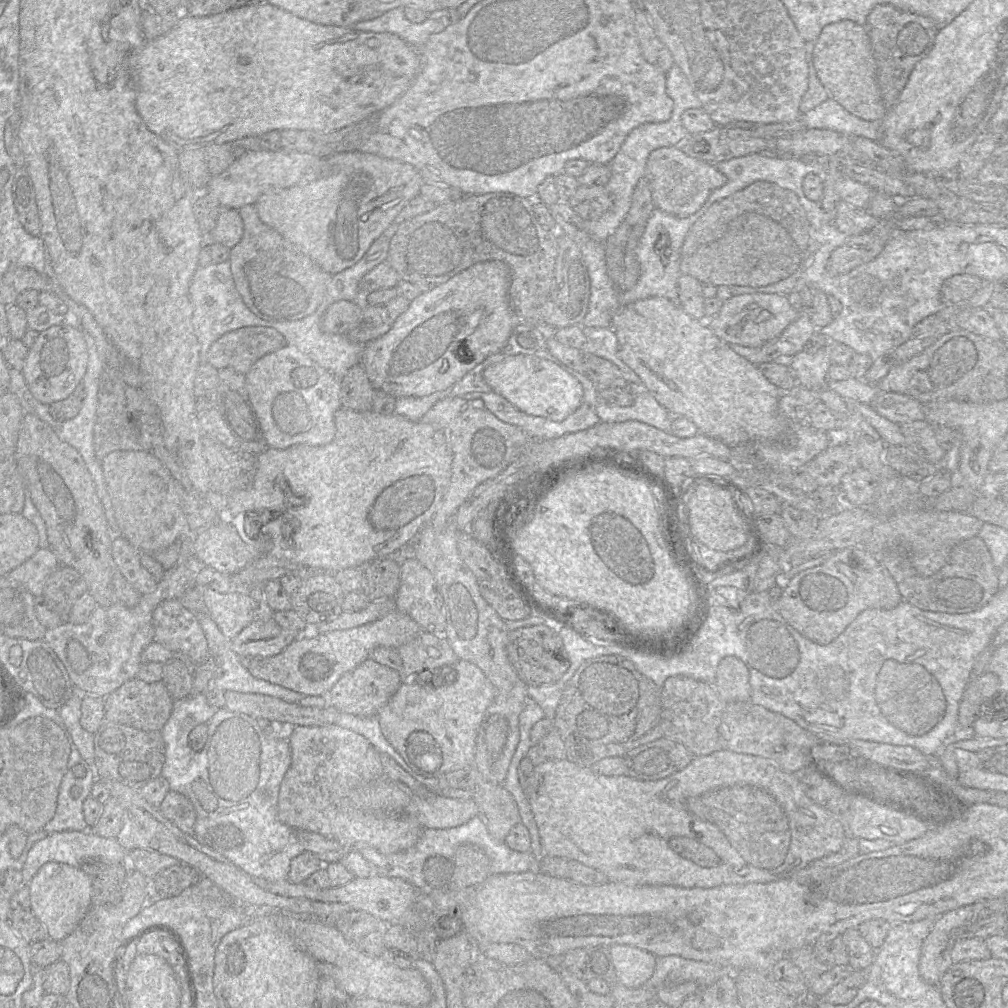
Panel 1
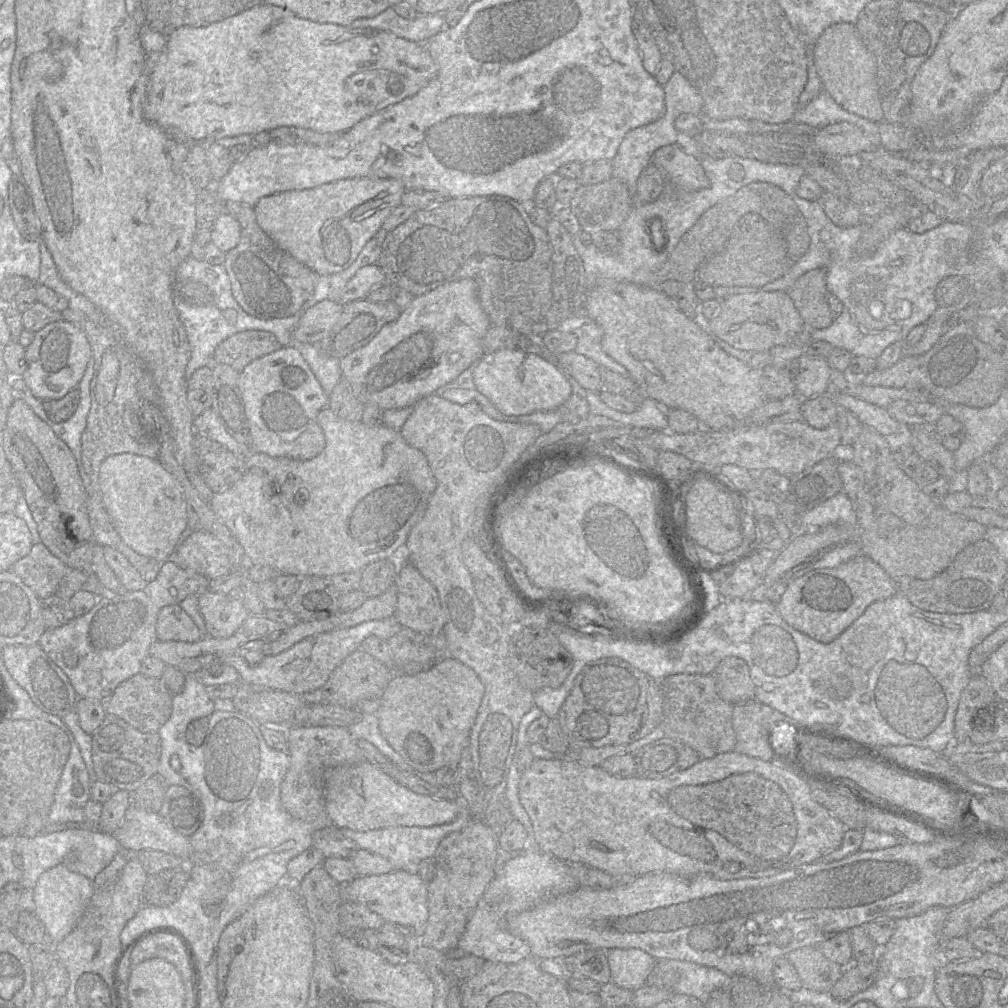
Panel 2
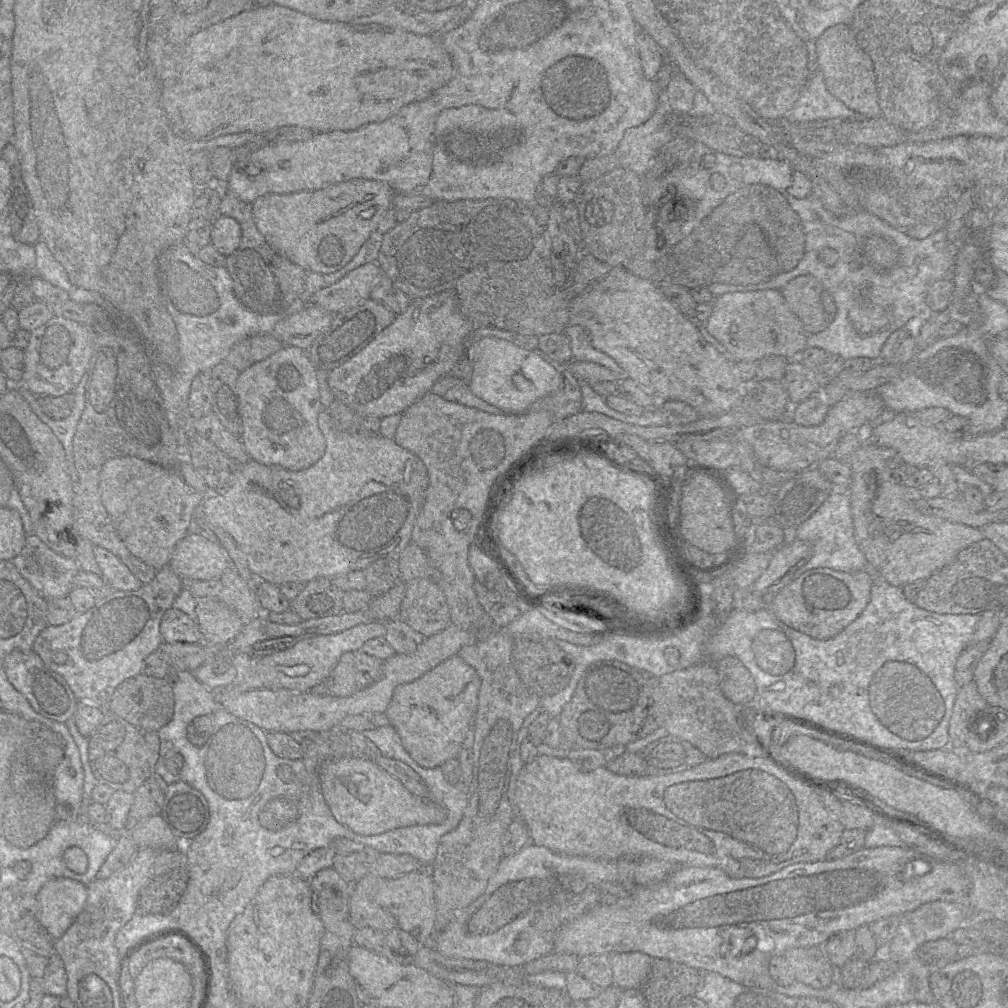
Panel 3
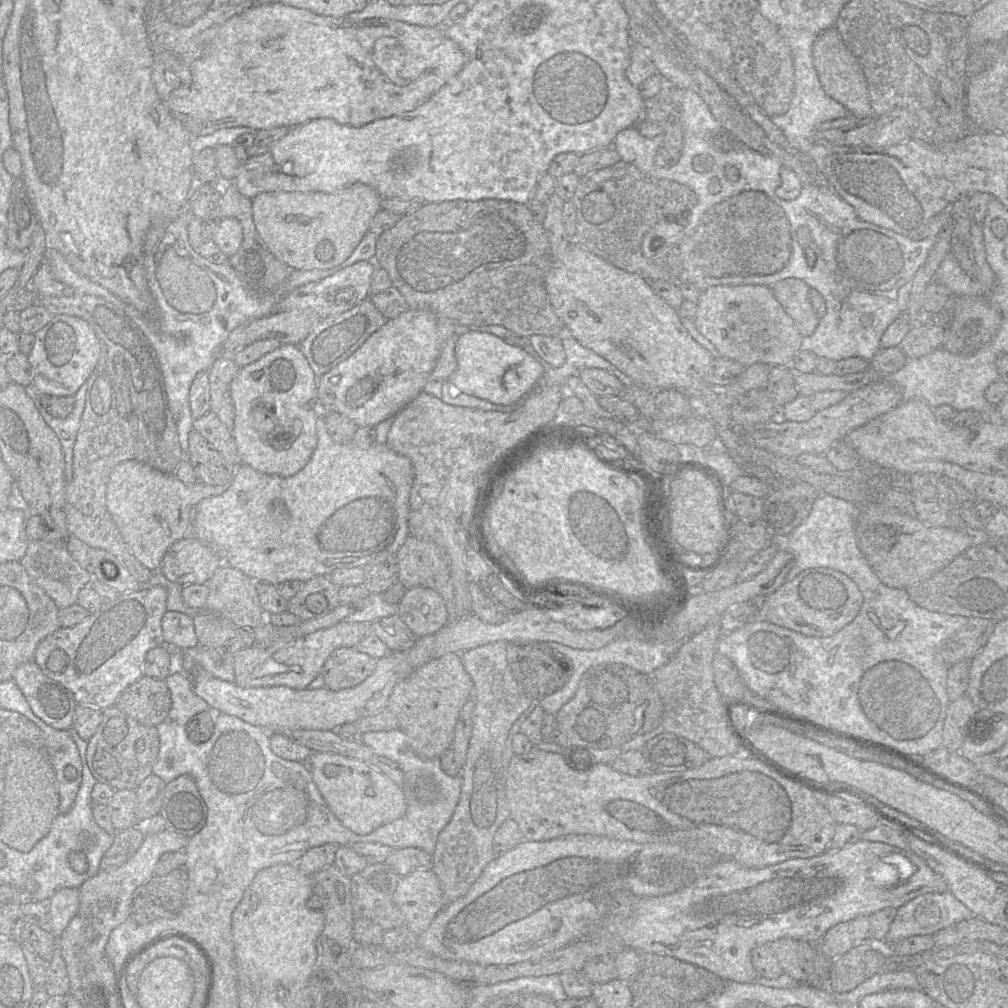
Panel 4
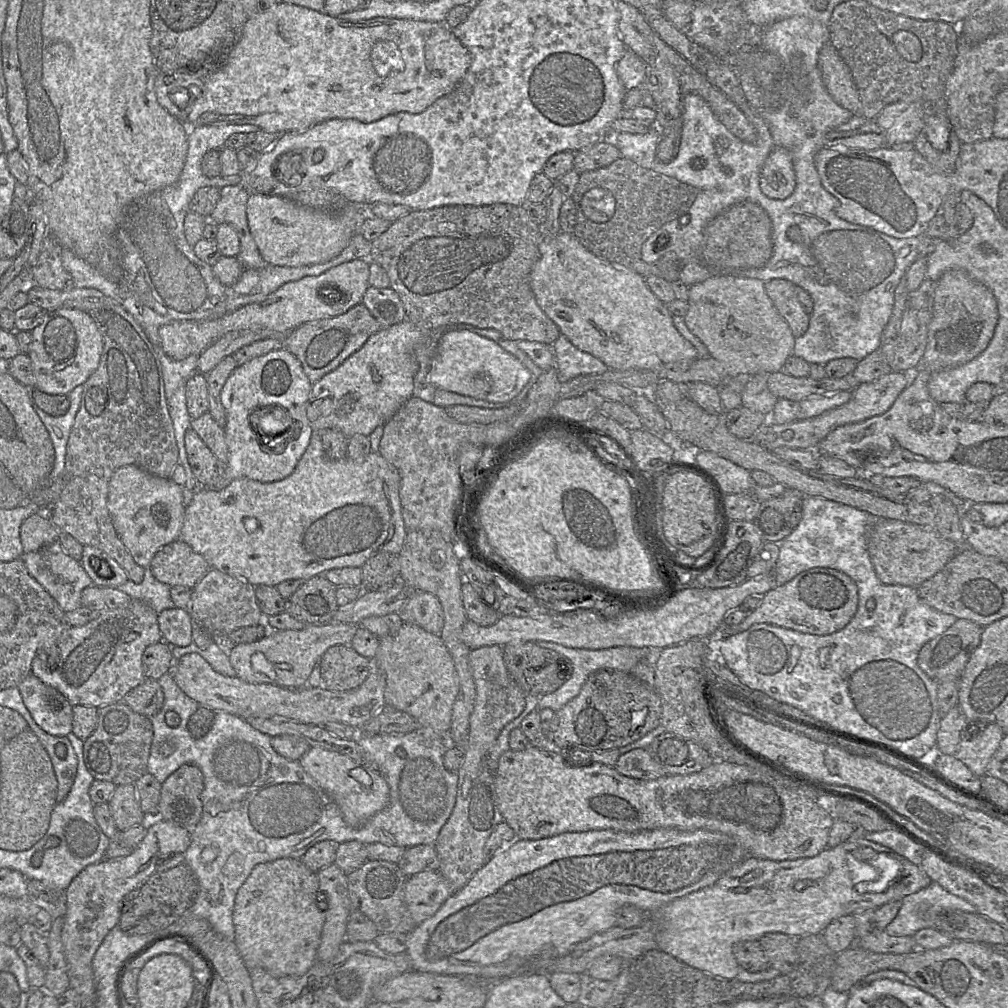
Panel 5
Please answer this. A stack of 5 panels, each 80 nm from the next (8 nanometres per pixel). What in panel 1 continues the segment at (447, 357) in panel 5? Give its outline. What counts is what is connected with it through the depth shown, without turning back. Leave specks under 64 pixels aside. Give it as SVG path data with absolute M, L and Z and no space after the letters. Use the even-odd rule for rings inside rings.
M527 354L506 356L500 362L486 367L482 373L491 391L501 395L518 410L533 416L560 422L581 404L581 383L558 364Z

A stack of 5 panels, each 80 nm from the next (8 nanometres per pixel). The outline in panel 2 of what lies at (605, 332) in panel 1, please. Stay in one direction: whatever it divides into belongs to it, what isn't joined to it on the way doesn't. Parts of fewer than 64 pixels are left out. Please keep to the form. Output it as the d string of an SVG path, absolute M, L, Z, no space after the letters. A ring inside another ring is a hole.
M587 321L582 326L576 328L573 333L577 337L574 352L592 359L599 366L603 366L623 377L629 377L626 368L602 350L601 340L603 332L595 322Z

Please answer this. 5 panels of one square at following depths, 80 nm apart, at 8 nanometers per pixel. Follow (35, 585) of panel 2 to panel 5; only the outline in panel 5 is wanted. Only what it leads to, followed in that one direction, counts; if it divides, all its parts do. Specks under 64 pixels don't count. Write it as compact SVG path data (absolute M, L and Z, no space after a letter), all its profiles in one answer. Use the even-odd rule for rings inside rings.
M58 541L37 551L24 553L21 559L30 575L53 597L64 613L82 606L82 590L92 585L92 580L80 562L66 554Z

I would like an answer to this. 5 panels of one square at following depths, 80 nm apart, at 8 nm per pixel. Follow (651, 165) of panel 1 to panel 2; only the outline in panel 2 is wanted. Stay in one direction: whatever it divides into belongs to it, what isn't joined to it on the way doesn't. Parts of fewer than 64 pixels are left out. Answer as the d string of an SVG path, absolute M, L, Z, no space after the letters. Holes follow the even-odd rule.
M676 143L660 147L651 162L663 173L666 184L684 192L695 192L709 187L699 157L686 153Z

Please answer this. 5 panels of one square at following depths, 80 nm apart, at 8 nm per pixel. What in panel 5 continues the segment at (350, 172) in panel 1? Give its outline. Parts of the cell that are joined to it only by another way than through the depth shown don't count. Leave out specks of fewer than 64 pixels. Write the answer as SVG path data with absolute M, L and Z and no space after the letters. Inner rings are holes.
M250 194L246 206L250 233L261 257L270 265L300 267L322 264L338 256L349 244L353 236L367 218L368 208L357 204L347 204L341 211L330 213L305 207L280 196Z

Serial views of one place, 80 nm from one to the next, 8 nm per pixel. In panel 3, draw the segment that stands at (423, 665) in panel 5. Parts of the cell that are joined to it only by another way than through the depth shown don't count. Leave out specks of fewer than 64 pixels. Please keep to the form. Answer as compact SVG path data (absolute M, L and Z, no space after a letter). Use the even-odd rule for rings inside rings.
M455 655L421 677L397 686L385 713L390 725L398 732L404 748L418 764L426 768L440 767L446 760L457 758L466 734L474 722L479 689L480 679L475 670Z

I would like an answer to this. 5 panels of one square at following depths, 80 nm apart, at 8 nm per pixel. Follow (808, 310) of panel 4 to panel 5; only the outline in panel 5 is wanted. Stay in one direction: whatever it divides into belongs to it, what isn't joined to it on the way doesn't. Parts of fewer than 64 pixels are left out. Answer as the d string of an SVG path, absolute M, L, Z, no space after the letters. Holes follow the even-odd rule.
M773 279L765 282L765 291L780 316L789 325L795 338L802 337L808 327L810 315L799 302L794 283L785 279Z

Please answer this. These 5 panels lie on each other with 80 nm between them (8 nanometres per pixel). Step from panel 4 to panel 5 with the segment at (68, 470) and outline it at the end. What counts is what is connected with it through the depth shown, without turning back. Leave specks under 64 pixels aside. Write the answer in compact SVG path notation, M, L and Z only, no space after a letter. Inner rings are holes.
M83 384L78 385L68 394L70 399L70 407L67 413L62 416L50 416L41 408L39 408L32 400L33 409L46 427L55 450L55 461L53 469L48 475L48 479L50 481L53 479L63 478L67 443L76 414L81 405L83 390Z

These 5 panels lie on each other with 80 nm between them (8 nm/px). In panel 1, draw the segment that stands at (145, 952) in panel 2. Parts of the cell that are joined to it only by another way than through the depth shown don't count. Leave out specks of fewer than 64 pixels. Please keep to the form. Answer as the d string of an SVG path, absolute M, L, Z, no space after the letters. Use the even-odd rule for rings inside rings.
M160 931L147 934L137 943L136 947L137 947L138 955L155 954L155 955L159 955L163 957L174 970L175 976L178 982L178 977L181 977L181 973L184 973L183 960L179 952L179 949L177 947L177 944L168 934L166 934L165 932L160 932Z

